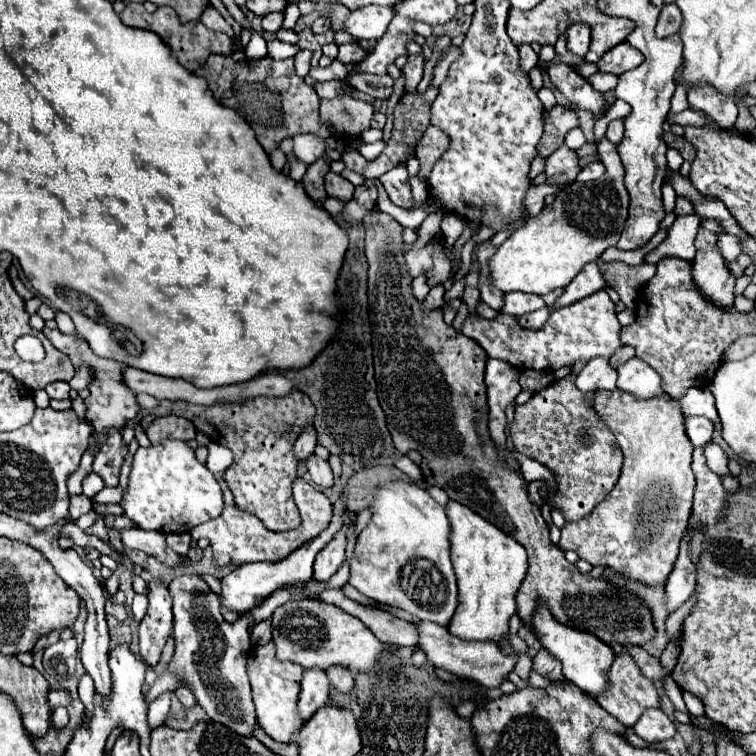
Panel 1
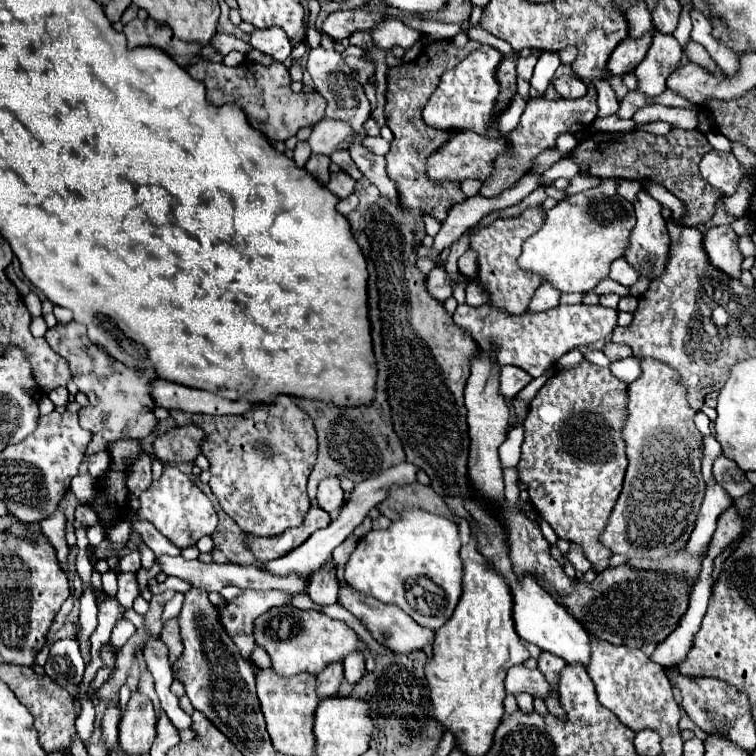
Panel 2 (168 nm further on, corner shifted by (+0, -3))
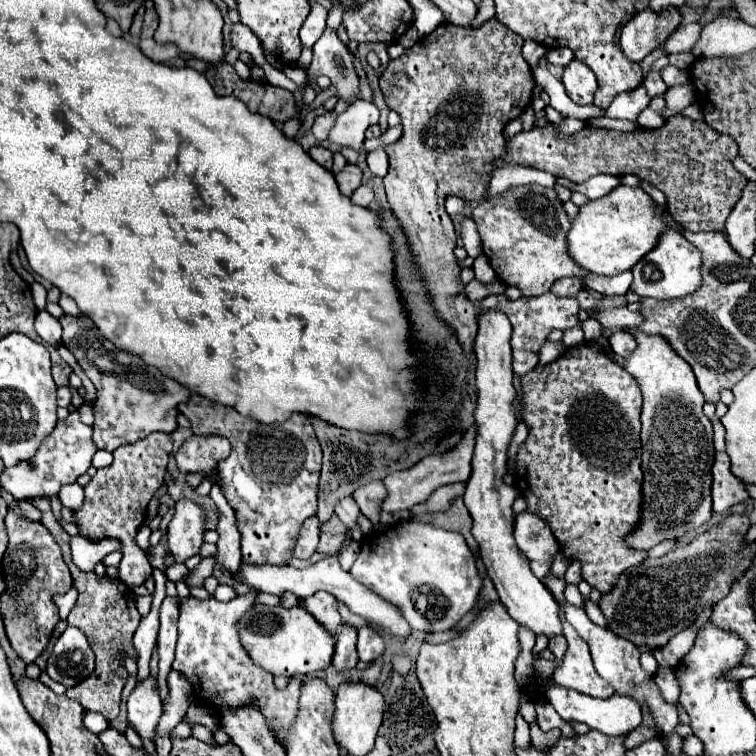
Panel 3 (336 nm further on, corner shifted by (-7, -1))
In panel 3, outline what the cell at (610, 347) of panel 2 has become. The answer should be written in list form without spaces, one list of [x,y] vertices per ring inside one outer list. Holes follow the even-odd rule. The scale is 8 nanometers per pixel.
[[[616,331],[608,337],[608,341],[610,341],[612,351],[620,357],[628,357],[636,349],[636,341],[628,331]]]

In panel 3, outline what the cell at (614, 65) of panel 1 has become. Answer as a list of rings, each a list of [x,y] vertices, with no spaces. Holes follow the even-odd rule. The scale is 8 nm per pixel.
[[[668,7],[660,13],[638,11],[624,27],[620,35],[620,47],[630,61],[640,63],[650,51],[654,51],[682,21],[678,7]]]

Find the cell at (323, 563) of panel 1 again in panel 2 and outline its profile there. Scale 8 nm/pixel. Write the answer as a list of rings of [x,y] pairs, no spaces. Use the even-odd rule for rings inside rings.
[[[319,567],[317,571],[311,573],[307,595],[311,597],[313,603],[331,605],[337,601],[337,591],[339,591],[339,581],[333,567]]]

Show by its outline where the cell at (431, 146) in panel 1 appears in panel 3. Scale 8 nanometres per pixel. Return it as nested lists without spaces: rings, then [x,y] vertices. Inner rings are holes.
[[[674,115],[666,119],[666,123],[660,129],[652,131],[634,131],[634,133],[620,133],[612,129],[598,129],[598,127],[584,127],[580,133],[574,133],[570,137],[562,137],[558,129],[548,123],[546,127],[536,127],[530,131],[522,131],[512,137],[508,149],[506,149],[506,163],[526,163],[530,167],[538,167],[540,171],[552,173],[552,175],[564,175],[576,183],[582,183],[598,173],[608,173],[614,177],[622,175],[638,175],[640,179],[646,179],[654,187],[658,187],[666,199],[668,199],[668,213],[684,225],[688,231],[722,231],[728,215],[736,207],[738,199],[742,197],[742,189],[746,185],[746,177],[738,173],[732,165],[734,157],[738,155],[738,147],[732,141],[732,137],[722,135],[708,127],[704,121],[692,121],[684,115]]]

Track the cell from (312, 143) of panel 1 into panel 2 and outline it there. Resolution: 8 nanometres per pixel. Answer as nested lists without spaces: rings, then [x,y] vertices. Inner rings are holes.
[[[323,119],[313,127],[313,133],[307,141],[315,155],[331,155],[337,149],[347,149],[351,143],[351,135],[353,133],[349,131],[347,123]]]

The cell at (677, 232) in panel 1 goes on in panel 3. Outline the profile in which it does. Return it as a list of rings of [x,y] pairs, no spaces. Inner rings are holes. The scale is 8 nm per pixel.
[[[624,271],[624,273],[614,275],[614,277],[596,275],[596,273],[588,273],[584,277],[584,285],[600,295],[624,295],[630,289],[630,283],[632,283],[630,271]]]

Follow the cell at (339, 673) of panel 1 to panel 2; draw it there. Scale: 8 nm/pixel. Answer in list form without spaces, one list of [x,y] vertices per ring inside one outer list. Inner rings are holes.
[[[363,653],[347,655],[343,659],[343,675],[345,675],[347,683],[357,685],[359,679],[363,677],[363,673],[365,673],[365,655]]]

